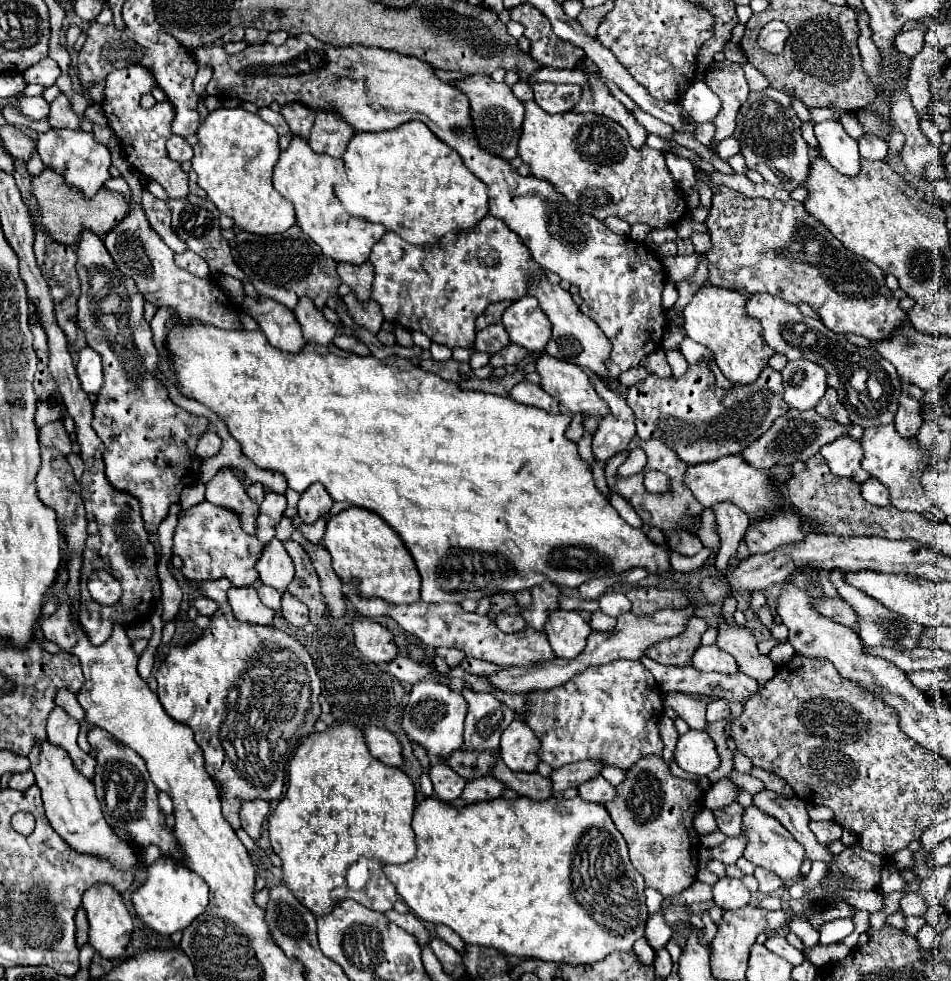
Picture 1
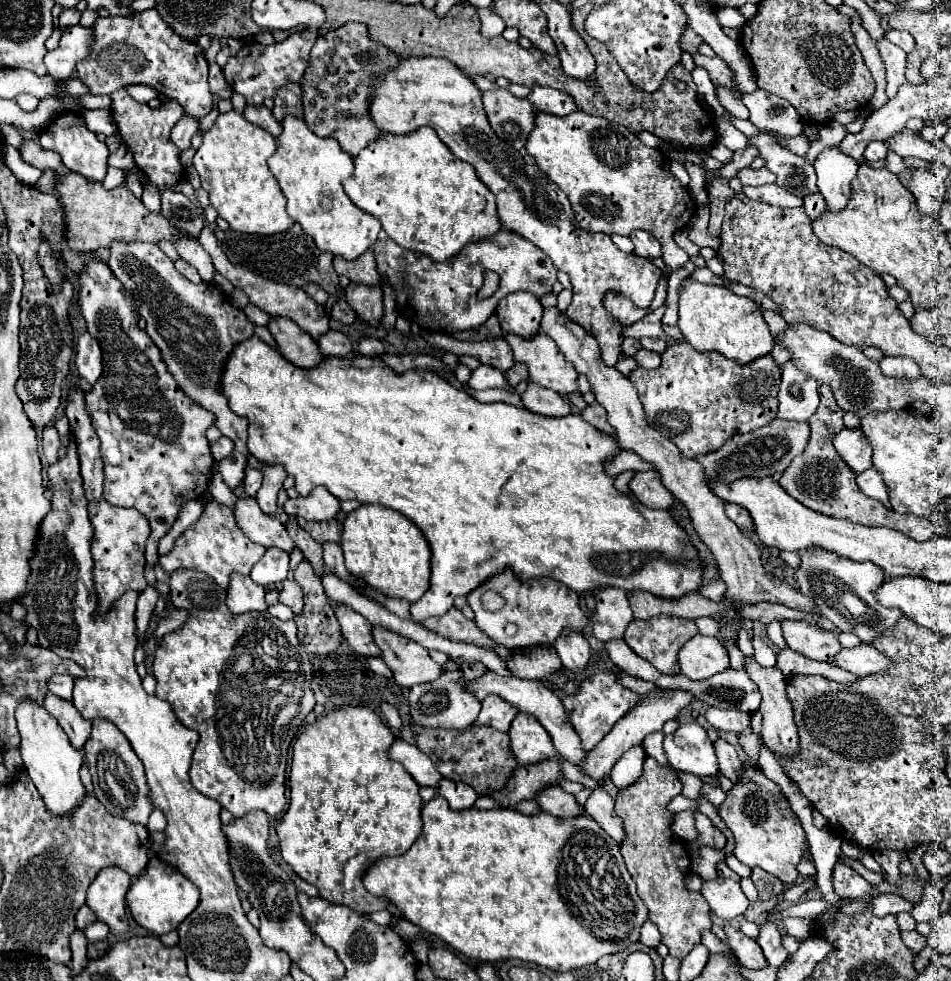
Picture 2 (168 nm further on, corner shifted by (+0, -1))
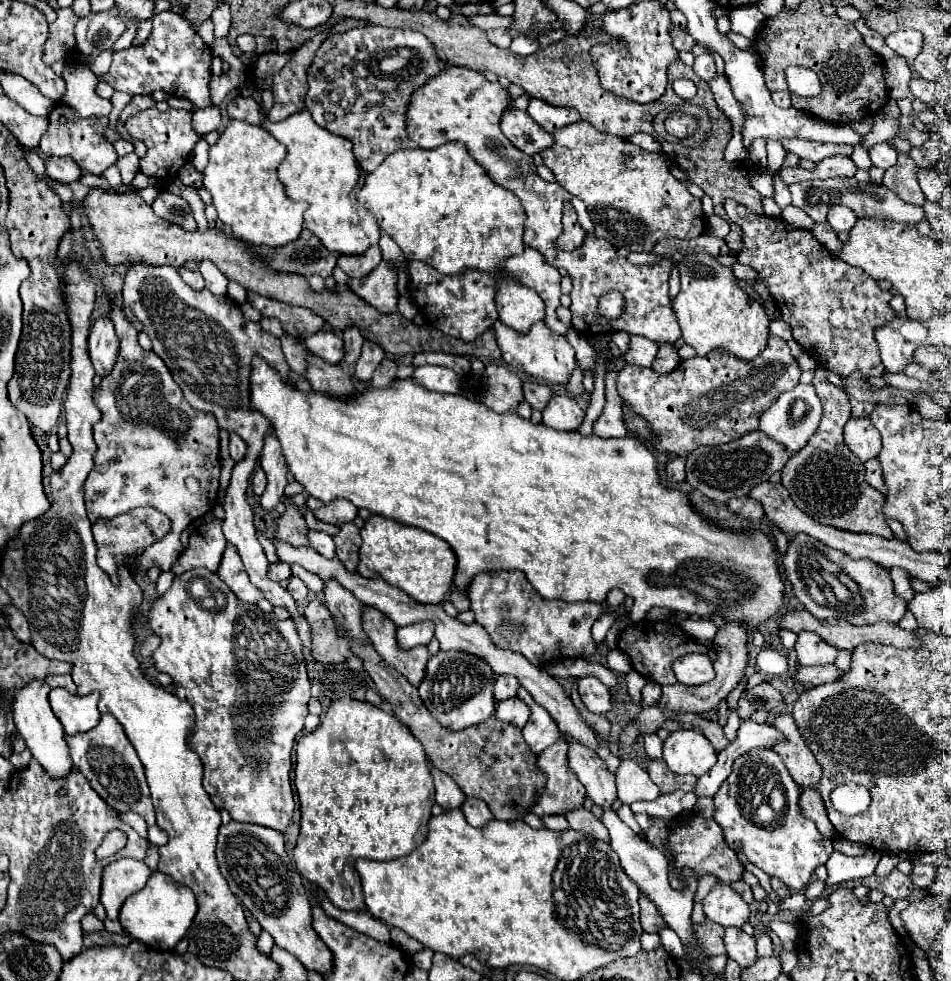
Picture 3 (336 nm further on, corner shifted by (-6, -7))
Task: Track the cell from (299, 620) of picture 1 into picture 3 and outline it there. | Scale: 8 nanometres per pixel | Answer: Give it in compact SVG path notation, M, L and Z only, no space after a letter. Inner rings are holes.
M290 576L290 580L288 580L288 592L292 594L292 598L296 600L298 606L302 606L306 602L306 598L308 598L306 584L300 578L296 578L296 576Z

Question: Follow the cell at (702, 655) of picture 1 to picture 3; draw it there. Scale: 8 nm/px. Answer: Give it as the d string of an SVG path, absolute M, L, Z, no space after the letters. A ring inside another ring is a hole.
M686 654L672 666L678 682L686 686L700 686L714 678L714 666L708 654Z

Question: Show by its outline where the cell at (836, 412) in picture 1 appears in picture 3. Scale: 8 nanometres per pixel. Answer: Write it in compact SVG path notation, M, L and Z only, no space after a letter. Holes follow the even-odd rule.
M818 368L812 382L824 406L820 426L812 434L808 444L788 460L788 466L784 466L782 484L790 492L794 504L822 524L850 532L868 532L884 538L894 538L894 532L888 528L882 512L886 496L866 482L864 464L856 458L856 454L848 450L842 438L844 424L850 418L850 400L842 388L824 380L826 374L826 370Z

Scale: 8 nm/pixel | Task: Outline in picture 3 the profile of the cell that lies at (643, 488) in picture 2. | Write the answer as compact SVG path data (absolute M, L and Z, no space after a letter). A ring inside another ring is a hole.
M674 458L666 464L666 482L670 484L676 484L676 482L682 482L686 478L684 474L684 458Z

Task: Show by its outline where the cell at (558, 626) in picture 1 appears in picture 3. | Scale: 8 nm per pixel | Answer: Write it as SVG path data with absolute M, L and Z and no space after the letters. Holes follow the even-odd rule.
M594 676L578 678L578 694L586 708L594 714L606 714L608 710L612 710L610 690Z

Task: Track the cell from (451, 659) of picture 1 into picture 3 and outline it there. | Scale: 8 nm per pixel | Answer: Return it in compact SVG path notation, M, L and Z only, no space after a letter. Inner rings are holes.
M496 676L496 682L494 682L494 698L500 702L500 700L506 700L506 698L512 698L516 696L516 690L520 688L520 682L512 676Z

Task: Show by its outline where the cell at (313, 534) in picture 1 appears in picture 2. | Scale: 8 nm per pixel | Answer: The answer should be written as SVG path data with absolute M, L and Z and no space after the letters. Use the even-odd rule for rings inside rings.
M298 518L296 520L316 542L326 542L326 540L334 540L338 542L340 540L340 528L338 528L338 522L336 520L326 520L326 522L310 522L310 520L302 520Z

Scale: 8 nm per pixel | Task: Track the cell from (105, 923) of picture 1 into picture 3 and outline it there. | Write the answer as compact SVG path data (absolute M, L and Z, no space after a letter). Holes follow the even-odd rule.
M122 858L116 862L110 862L104 868L102 874L102 896L100 902L106 908L106 914L110 920L118 920L120 908L124 900L142 890L146 880L150 878L150 870L144 862L132 860L132 858Z

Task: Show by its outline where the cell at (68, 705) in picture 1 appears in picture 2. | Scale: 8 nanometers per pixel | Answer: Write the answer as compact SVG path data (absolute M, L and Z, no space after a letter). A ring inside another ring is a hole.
M54 674L48 680L48 690L64 700L72 700L72 686L74 686L74 678L70 674Z

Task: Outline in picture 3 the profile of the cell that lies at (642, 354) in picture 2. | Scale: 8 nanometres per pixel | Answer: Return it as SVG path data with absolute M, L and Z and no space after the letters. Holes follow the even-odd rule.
M632 336L630 338L630 350L626 352L624 360L628 364L636 364L636 366L652 366L652 362L656 360L658 354L658 344L648 340L646 336Z

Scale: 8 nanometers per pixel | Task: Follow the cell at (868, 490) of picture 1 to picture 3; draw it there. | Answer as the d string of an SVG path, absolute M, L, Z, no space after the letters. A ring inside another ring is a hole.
M874 458L874 460L868 460L864 466L866 466L866 480L868 480L868 484L870 484L872 488L880 490L882 494L886 494L884 476L882 476L882 468L880 468L878 460L876 460L876 458Z

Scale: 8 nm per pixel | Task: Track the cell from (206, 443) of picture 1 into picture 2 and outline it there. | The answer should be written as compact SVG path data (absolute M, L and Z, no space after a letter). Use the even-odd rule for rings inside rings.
M222 436L220 440L216 440L216 442L212 444L212 454L214 454L216 460L222 460L222 458L226 458L226 456L232 452L232 448L234 448L234 442L232 442L230 438Z

